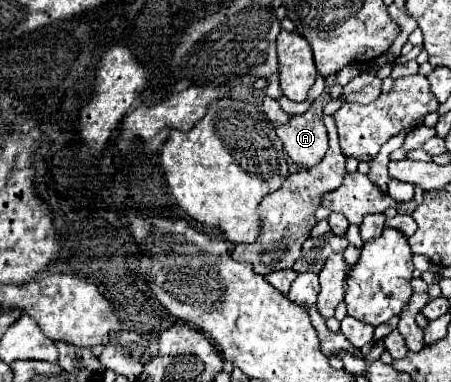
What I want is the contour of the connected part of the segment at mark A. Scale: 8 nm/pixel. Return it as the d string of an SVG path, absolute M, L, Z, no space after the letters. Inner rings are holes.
M328 87L304 115L294 115L288 125L278 125L276 133L284 143L288 157L298 167L314 167L328 151L328 133L322 123L324 105L342 95L342 87Z

